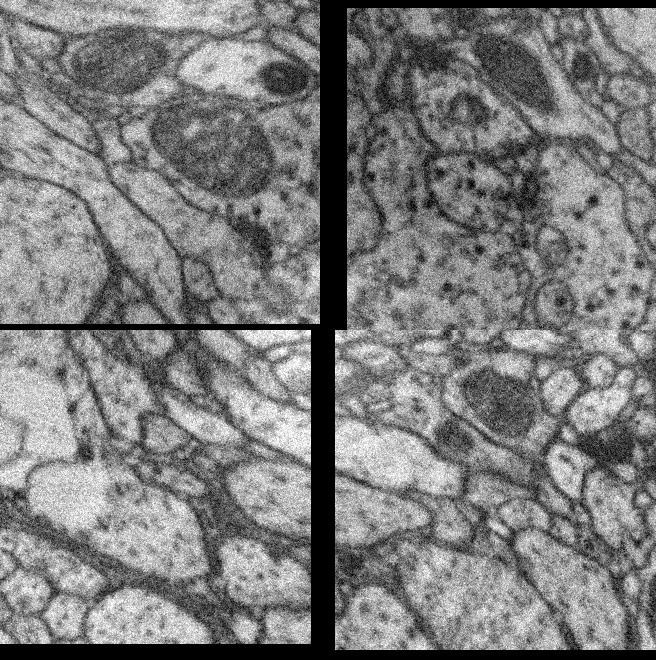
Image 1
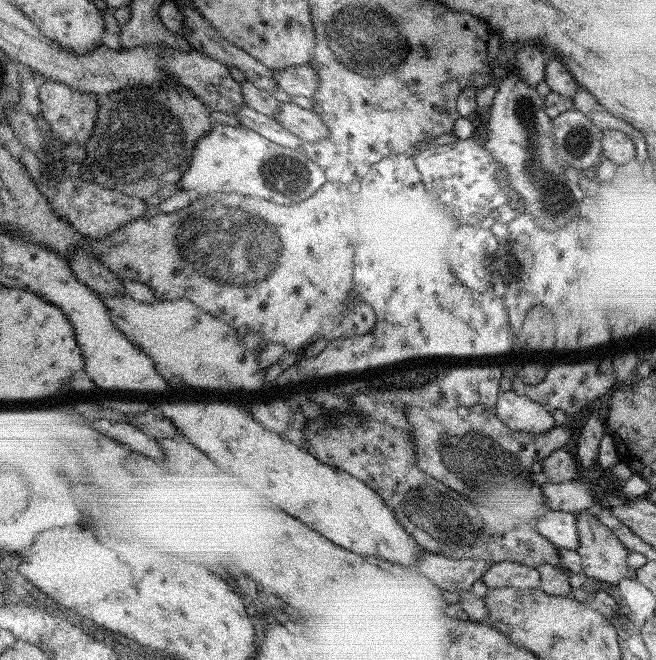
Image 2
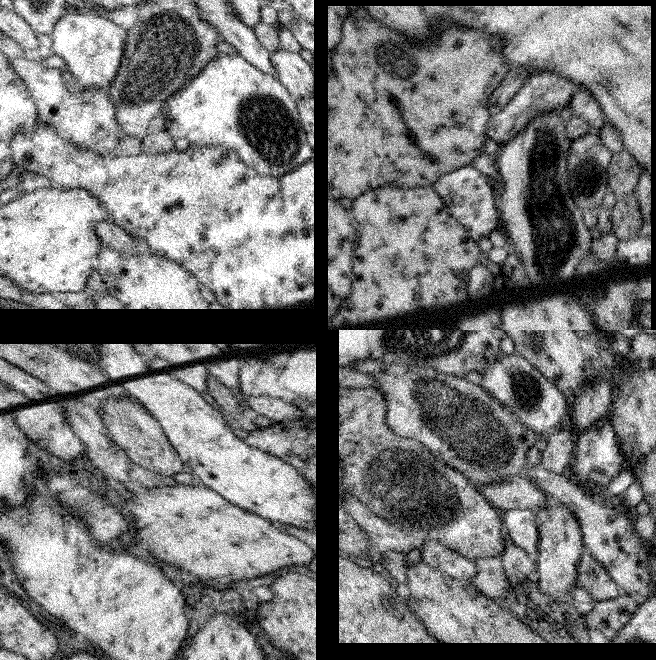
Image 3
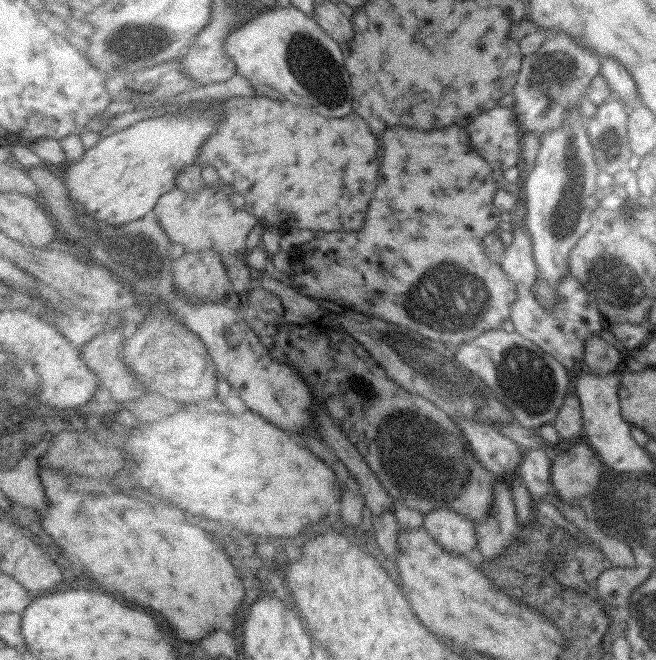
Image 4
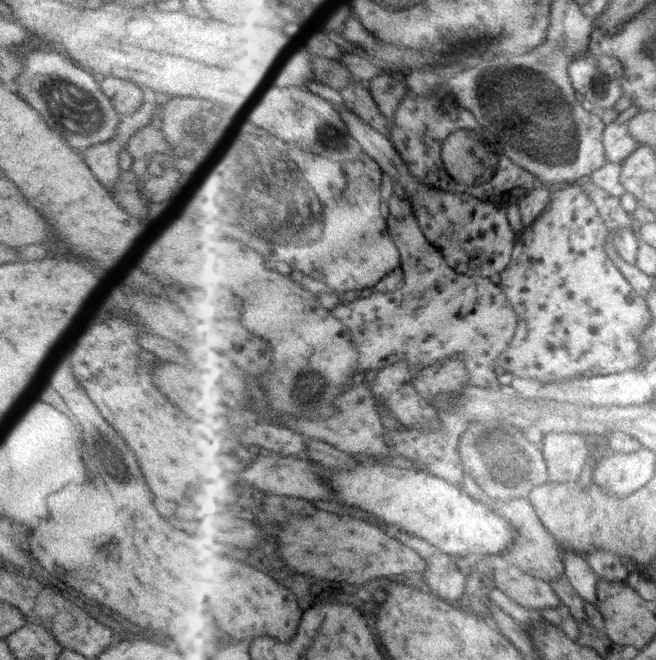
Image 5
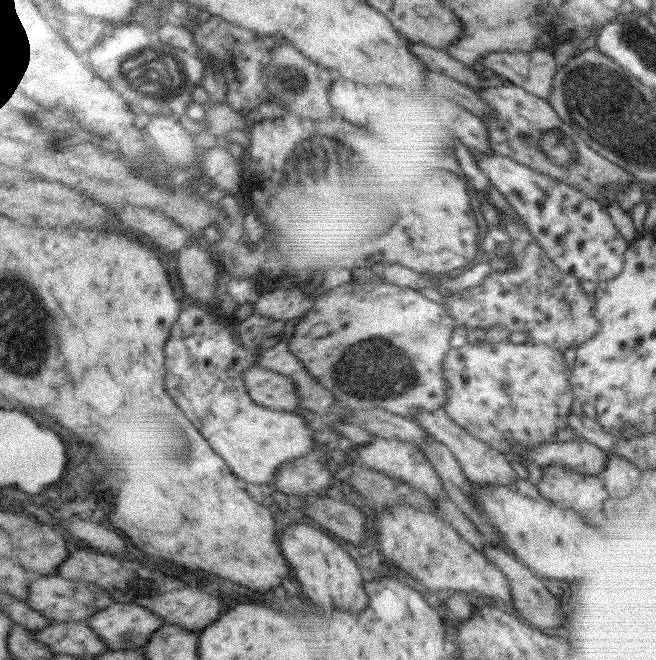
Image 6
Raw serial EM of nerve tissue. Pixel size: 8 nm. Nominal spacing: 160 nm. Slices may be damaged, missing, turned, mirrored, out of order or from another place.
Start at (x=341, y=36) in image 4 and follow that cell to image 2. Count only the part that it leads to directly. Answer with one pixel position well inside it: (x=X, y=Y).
(x=308, y=126)

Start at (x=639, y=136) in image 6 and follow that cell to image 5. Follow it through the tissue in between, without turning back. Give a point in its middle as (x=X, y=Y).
(x=525, y=100)

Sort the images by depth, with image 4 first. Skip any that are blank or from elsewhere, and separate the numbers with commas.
4, 3, 2, 1, 5, 6

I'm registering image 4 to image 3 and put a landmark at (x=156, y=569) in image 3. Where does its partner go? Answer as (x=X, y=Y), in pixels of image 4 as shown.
(x=199, y=512)

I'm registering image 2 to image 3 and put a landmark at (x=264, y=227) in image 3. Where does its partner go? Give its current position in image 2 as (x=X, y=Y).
(x=291, y=253)

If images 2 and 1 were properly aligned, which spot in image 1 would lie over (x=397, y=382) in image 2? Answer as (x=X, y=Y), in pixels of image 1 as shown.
(x=404, y=330)

